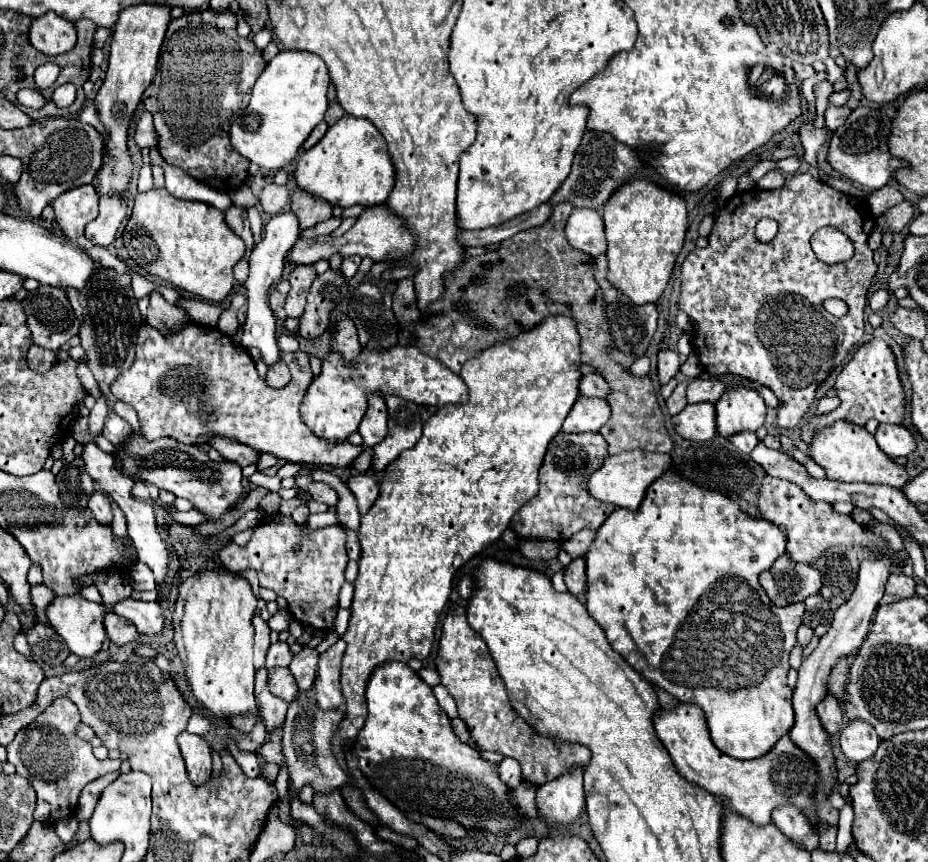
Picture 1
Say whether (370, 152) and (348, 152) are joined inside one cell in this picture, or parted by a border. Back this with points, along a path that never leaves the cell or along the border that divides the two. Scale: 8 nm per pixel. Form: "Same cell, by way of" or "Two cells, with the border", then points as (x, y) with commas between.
Same cell, by way of (359, 152)

